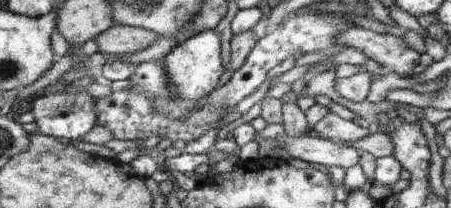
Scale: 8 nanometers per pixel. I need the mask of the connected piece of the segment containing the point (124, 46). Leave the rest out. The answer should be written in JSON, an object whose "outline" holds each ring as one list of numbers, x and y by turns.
{"outline":[[115,24,94,39,100,53,112,55,134,55,158,41,154,32]]}

